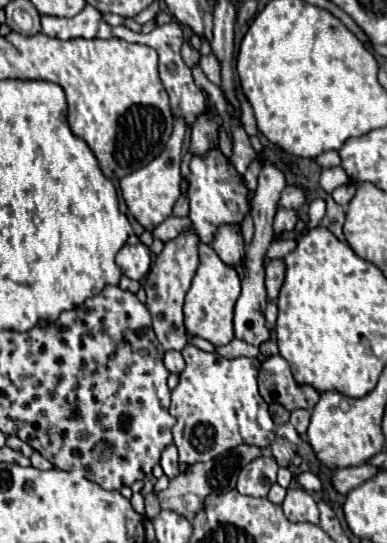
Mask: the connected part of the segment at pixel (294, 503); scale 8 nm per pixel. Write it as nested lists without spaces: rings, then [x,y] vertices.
[[[288,489],[282,501],[284,515],[292,523],[314,523],[318,525],[318,507],[316,501],[304,489]]]

